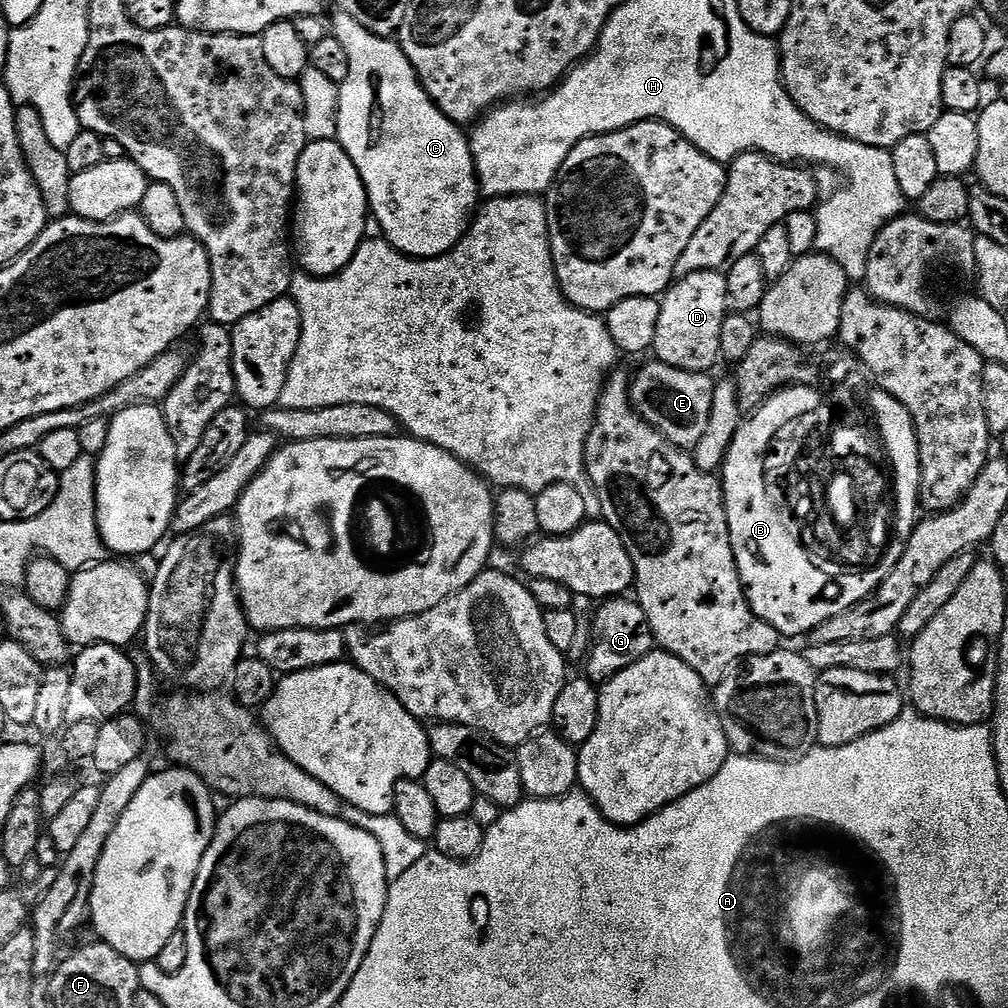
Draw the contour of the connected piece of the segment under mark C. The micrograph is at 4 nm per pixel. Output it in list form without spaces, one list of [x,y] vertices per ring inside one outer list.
[[[337,11],[336,17],[331,17],[330,32],[346,46],[346,58],[350,58],[350,74],[346,74],[343,84],[339,85],[340,105],[338,106],[338,126],[336,127],[336,140],[350,154],[358,174],[362,178],[365,190],[368,191],[368,206],[371,215],[380,223],[380,232],[383,239],[387,240],[403,252],[405,256],[414,256],[418,260],[433,260],[435,256],[445,256],[451,248],[459,244],[460,239],[468,231],[477,211],[478,203],[476,199],[481,199],[482,193],[478,183],[478,173],[476,170],[476,159],[472,157],[472,146],[467,135],[462,133],[461,125],[455,124],[452,119],[441,110],[428,96],[416,75],[414,66],[406,58],[406,54],[400,49],[399,43],[395,39],[376,36],[366,26],[358,23],[349,12]]]

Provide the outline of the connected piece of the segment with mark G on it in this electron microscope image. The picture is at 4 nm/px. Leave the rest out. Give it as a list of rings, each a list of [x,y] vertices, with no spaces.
[[[608,598],[599,605],[596,621],[592,624],[592,632],[596,641],[592,644],[592,653],[588,656],[587,679],[593,684],[602,686],[610,678],[614,678],[622,670],[634,666],[642,658],[646,658],[657,647],[656,635],[652,633],[650,622],[644,613],[644,607],[635,599]]]

